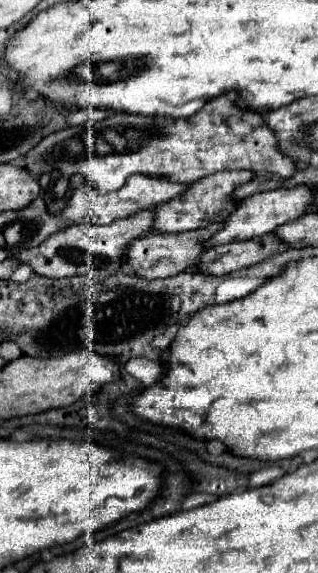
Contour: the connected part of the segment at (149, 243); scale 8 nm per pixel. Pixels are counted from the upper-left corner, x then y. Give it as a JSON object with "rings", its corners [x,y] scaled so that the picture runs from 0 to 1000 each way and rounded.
{"rings":[[[673,389],[642,400],[572,403],[572,407],[472,407],[459,414],[421,417],[390,438],[390,459],[421,473],[428,483],[447,483],[459,490],[547,483],[547,480],[579,476],[597,466],[610,466],[610,452],[623,452],[616,445],[629,445],[648,435],[642,417],[673,410],[673,403],[686,403],[686,396],[698,396],[698,393]]]}

